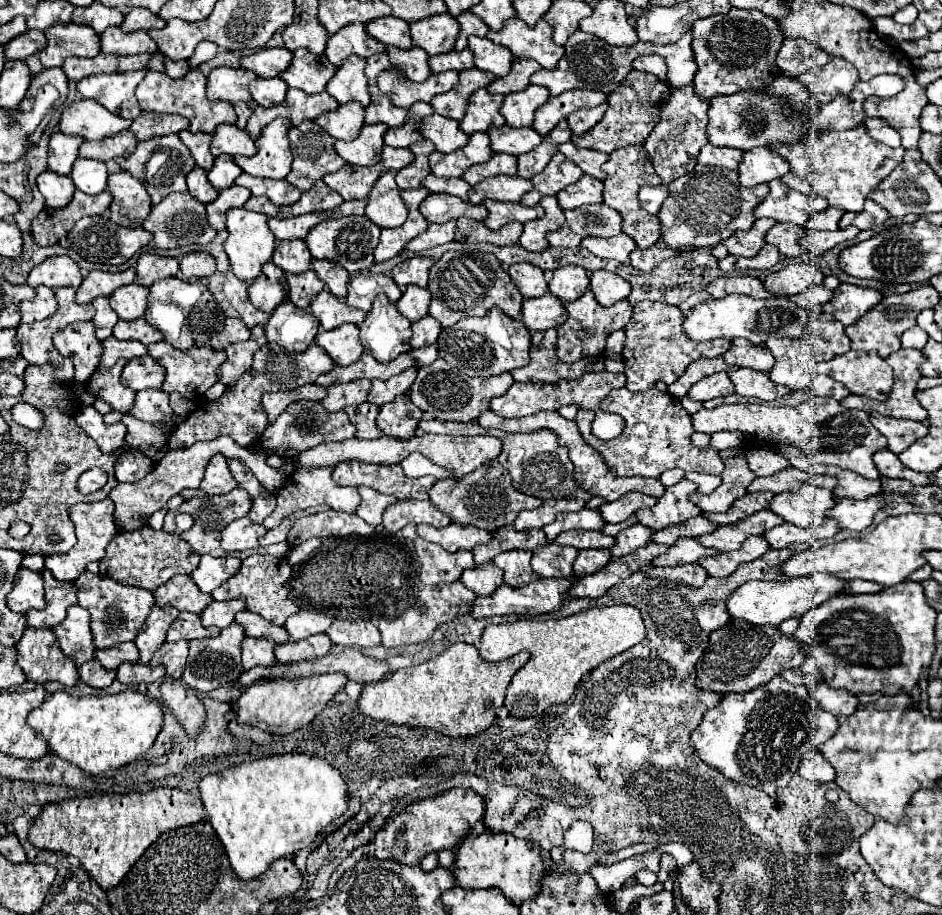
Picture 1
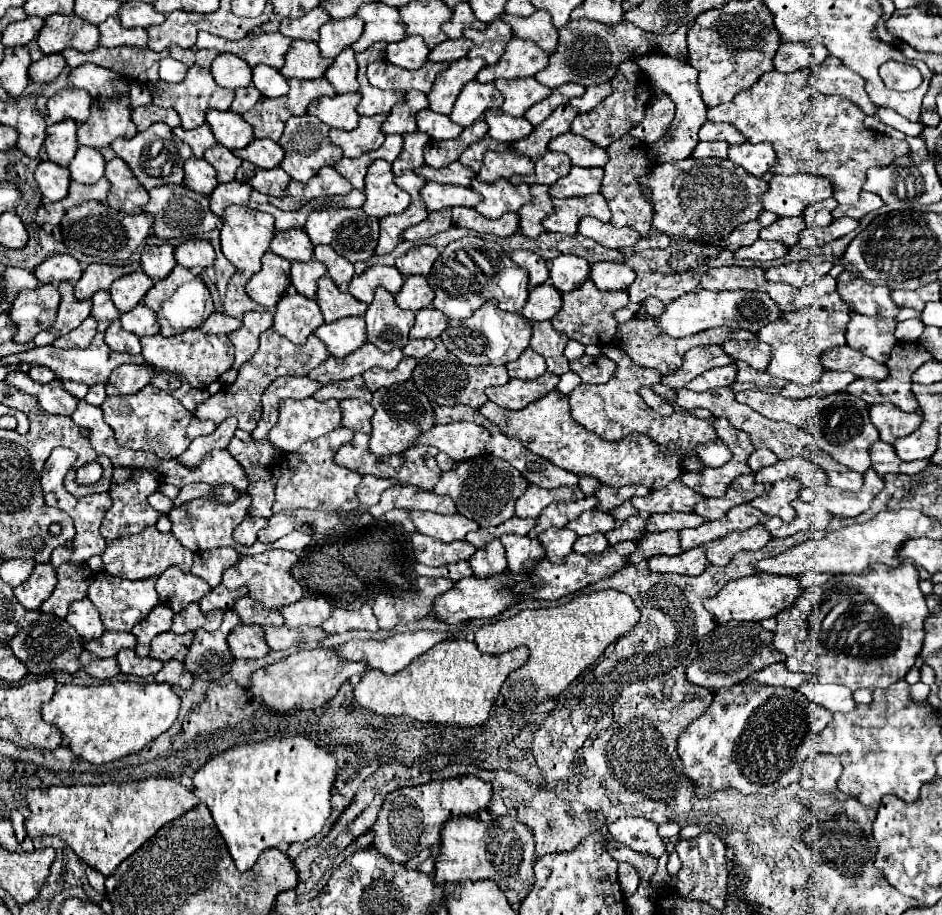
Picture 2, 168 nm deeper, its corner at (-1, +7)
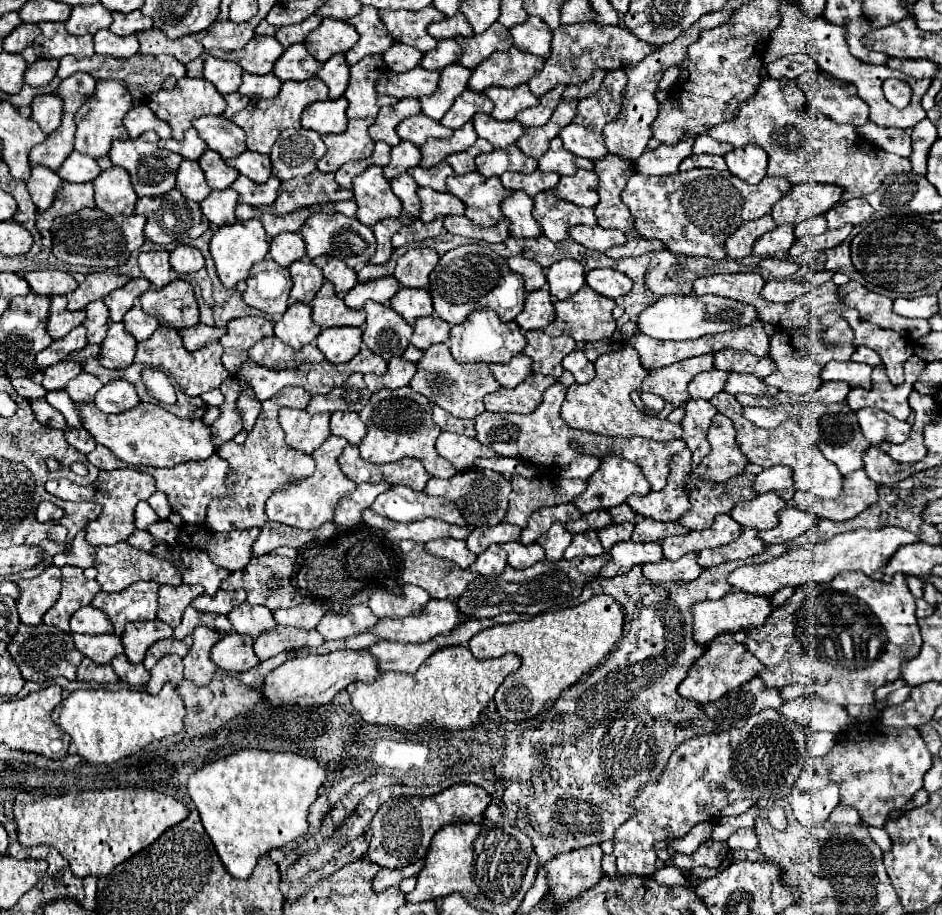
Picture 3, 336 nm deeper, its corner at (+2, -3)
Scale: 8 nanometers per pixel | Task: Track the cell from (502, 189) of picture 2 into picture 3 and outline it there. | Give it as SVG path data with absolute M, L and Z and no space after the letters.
M478 171L456 175L452 173L446 181L448 193L456 195L464 205L464 215L480 227L492 227L496 221L504 219L500 211L502 199L506 199L512 191L502 187L500 177L480 177Z

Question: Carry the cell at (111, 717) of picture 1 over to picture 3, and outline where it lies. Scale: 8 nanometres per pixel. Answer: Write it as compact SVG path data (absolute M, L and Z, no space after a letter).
M164 683L158 695L136 689L80 689L70 693L54 709L52 721L72 737L72 751L90 763L114 763L138 753L148 743L184 729L184 701L172 683Z

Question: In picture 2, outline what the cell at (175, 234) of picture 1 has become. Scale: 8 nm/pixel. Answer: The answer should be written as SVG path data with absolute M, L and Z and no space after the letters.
M185 185L175 187L155 187L149 191L149 203L143 207L145 213L151 213L155 217L153 229L159 239L177 239L177 237L195 237L199 233L207 233L211 229L221 227L221 219L211 213L209 209L209 197L195 193L187 189Z

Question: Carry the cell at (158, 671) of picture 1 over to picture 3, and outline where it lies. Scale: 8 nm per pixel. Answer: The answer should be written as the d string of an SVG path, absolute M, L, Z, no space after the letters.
M124 653L116 655L110 665L114 667L116 675L118 675L122 681L130 683L130 685L146 685L146 683L148 683L150 673L144 669L144 665L142 665L142 663L140 663L140 665L130 663L128 657L124 657Z

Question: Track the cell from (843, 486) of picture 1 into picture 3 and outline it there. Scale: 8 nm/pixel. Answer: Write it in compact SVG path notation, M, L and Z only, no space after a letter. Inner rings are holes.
M718 393L712 397L710 401L718 413L726 415L728 419L732 419L732 423L738 429L738 437L740 437L740 449L742 453L748 457L750 463L756 463L760 467L772 467L772 465L786 465L792 469L792 479L794 479L794 487L798 491L812 491L814 495L822 497L822 499L832 499L840 495L842 489L842 473L836 469L836 465L832 465L832 461L828 461L818 447L816 441L816 433L812 429L810 421L803 421L806 424L800 425L800 421L796 419L786 419L782 425L778 425L776 429L760 429L754 423L750 423L744 417L744 409L742 405L736 401L734 395L728 393ZM807 426L807 427L806 427ZM812 432L812 433L809 433Z

